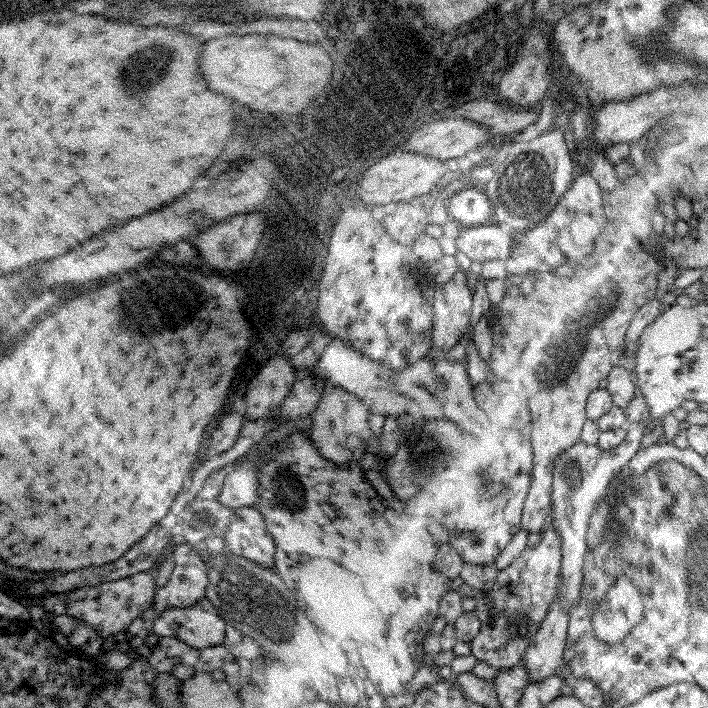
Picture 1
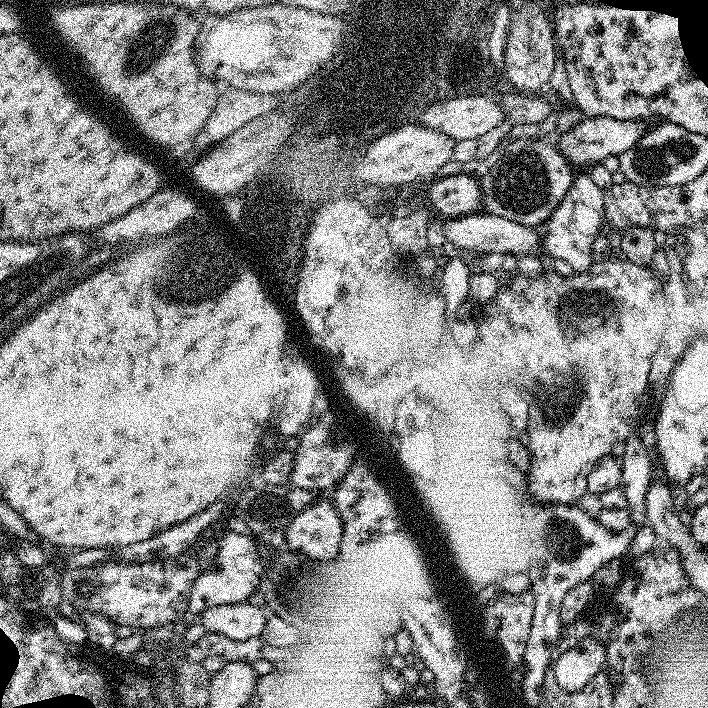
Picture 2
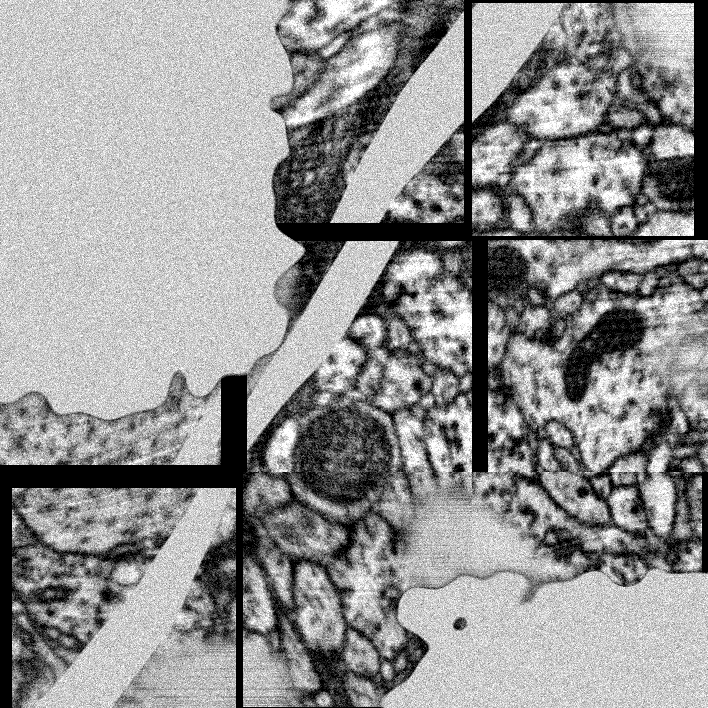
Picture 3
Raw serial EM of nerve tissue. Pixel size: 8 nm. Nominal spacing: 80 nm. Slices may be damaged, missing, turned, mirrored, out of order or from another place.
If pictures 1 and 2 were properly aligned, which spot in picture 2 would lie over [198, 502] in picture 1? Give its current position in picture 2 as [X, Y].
[256, 485]

